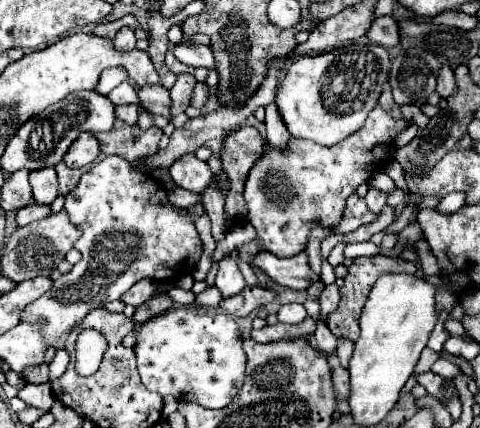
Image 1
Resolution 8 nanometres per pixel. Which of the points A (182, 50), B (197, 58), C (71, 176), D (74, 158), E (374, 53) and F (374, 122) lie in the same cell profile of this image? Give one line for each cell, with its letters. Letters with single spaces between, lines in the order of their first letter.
A B
C
D
E
F

